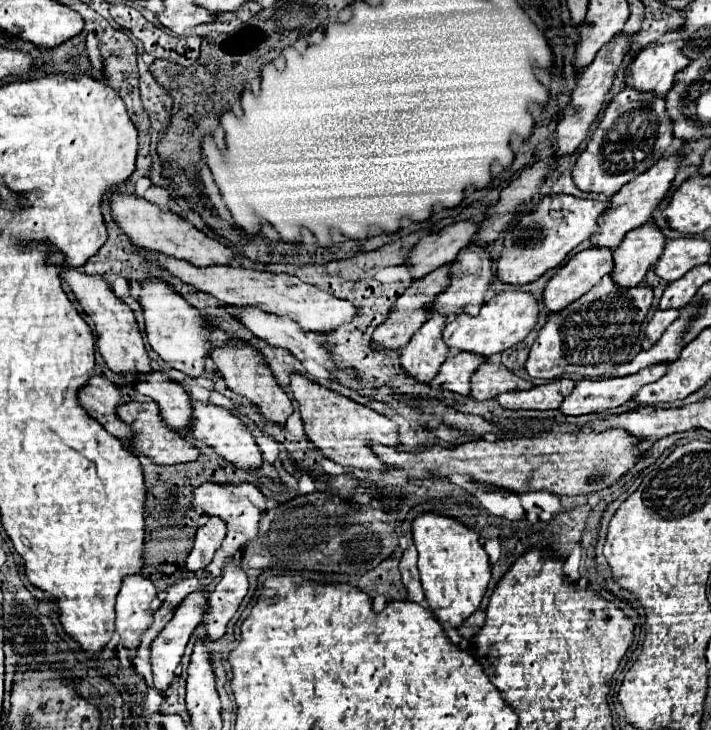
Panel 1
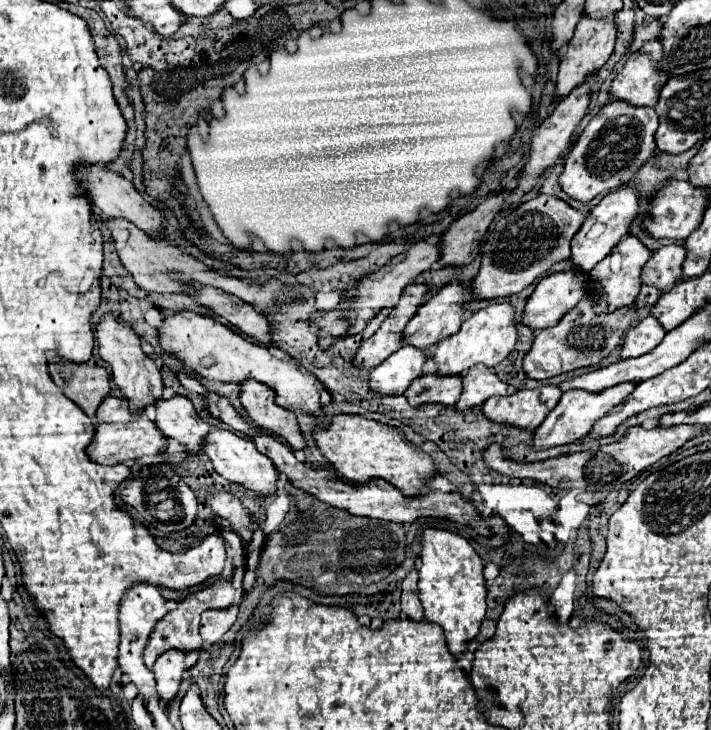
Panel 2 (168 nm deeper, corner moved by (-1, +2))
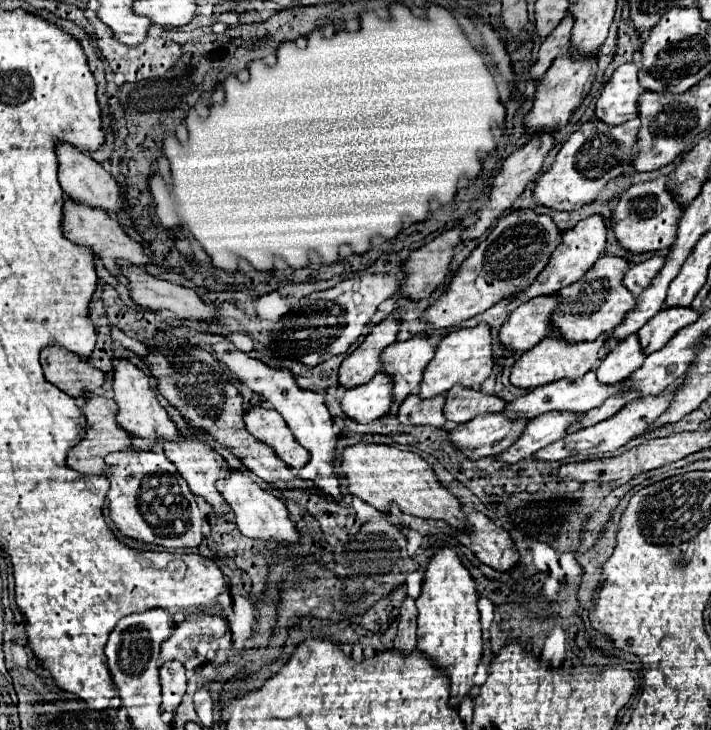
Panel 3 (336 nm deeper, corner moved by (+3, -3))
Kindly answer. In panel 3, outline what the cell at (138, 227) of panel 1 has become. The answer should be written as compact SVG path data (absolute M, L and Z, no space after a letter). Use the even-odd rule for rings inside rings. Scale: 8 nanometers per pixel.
M58 143L56 145L56 157L58 157L58 181L62 185L62 191L72 197L74 201L86 203L90 207L102 207L106 211L120 209L120 189L118 183L112 179L108 171L102 169L100 163L96 163L90 155L82 153L80 149L72 147L70 143Z

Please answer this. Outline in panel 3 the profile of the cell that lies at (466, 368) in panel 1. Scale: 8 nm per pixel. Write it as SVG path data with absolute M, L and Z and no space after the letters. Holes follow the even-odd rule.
M410 395L398 409L398 421L404 425L430 425L436 429L444 427L444 395L422 401L418 395Z

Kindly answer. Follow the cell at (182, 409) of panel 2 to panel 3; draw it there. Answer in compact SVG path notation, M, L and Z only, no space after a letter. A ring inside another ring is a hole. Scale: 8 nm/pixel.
M182 437L182 441L176 441L176 443L164 441L162 447L164 447L166 457L176 465L178 473L186 479L186 483L188 483L188 487L192 489L194 495L202 497L208 505L212 505L212 511L214 511L214 513L224 515L224 513L230 513L230 511L232 511L232 509L226 505L226 501L222 499L222 495L218 493L218 489L216 489L216 481L228 477L230 469L228 469L228 465L226 465L226 461L224 461L212 447L208 447L204 441L188 439L188 437Z

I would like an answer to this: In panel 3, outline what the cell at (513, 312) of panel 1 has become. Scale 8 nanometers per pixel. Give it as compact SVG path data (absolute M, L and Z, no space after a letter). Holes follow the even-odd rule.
M480 323L472 329L460 329L460 331L448 333L438 343L432 361L422 375L418 397L428 399L428 397L444 395L454 385L464 385L468 389L478 389L488 379L488 375L492 373L492 367L494 367L490 339L492 339L490 337L490 327L486 323Z

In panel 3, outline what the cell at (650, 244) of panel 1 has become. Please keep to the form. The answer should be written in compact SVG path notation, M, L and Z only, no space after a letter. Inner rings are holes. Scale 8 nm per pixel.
M602 255L582 279L564 287L558 293L558 307L550 319L552 331L558 333L568 343L582 343L582 341L594 341L598 335L620 325L636 301L636 297L622 285L626 269L628 261L620 257Z

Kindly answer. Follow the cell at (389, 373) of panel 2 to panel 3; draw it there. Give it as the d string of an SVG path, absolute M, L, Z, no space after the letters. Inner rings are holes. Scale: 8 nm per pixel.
M378 373L370 383L344 391L340 407L344 415L356 423L370 423L388 413L392 405L392 381Z

